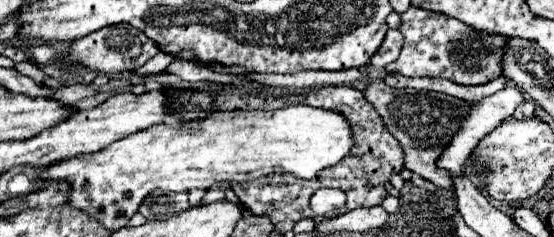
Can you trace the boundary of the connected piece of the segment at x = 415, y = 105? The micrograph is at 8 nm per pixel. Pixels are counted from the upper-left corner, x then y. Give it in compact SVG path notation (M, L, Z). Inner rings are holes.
M373 82L365 90L365 98L383 118L389 132L399 140L405 152L405 168L419 174L425 180L431 180L439 188L453 186L453 174L437 166L441 152L447 148L451 138L457 134L465 120L465 112L471 110L471 104L441 92L413 90L413 88L389 88L385 82Z

